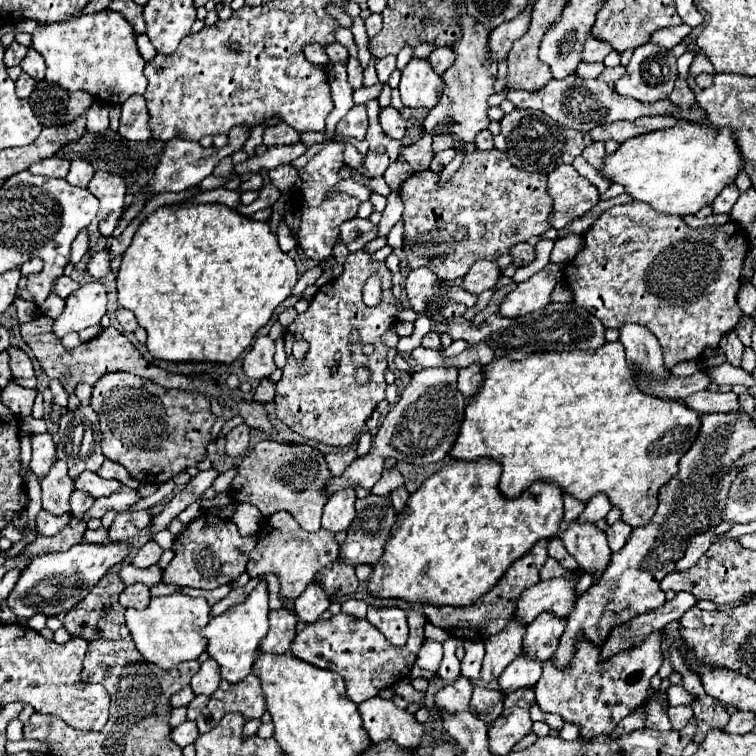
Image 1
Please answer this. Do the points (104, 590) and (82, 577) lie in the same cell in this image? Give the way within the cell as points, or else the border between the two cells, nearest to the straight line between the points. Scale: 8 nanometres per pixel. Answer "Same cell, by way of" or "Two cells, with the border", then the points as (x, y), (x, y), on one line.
Two cells, with the border (62, 618), (72, 608), (75, 608), (76, 604), (84, 600), (90, 593), (90, 590), (110, 571)

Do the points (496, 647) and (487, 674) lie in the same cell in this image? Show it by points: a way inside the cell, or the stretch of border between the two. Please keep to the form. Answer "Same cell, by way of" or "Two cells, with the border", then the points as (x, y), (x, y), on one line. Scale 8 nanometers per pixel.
Same cell, by way of (487, 670)

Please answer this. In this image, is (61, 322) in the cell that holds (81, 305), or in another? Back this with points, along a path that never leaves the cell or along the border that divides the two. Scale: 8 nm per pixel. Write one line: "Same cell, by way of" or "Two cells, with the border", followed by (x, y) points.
Same cell, by way of (73, 317)

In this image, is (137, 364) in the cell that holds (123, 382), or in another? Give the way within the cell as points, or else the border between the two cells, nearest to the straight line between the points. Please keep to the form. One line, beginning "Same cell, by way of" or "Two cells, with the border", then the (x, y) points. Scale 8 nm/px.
Two cells, with the border (93, 387), (106, 374), (129, 372), (130, 374), (140, 376), (140, 378), (151, 380), (162, 388), (169, 389)

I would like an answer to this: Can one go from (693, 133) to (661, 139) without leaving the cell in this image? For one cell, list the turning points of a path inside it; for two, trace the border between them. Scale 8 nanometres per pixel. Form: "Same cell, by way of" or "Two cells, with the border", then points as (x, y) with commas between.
Same cell, by way of (677, 141)

